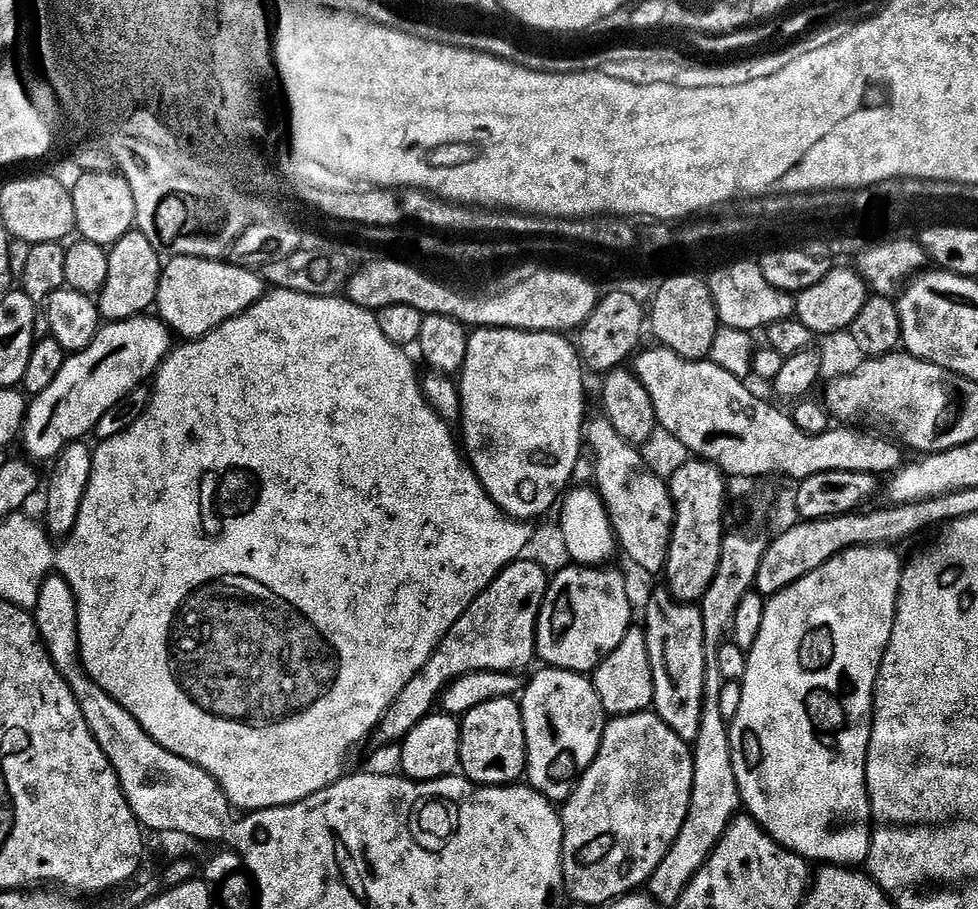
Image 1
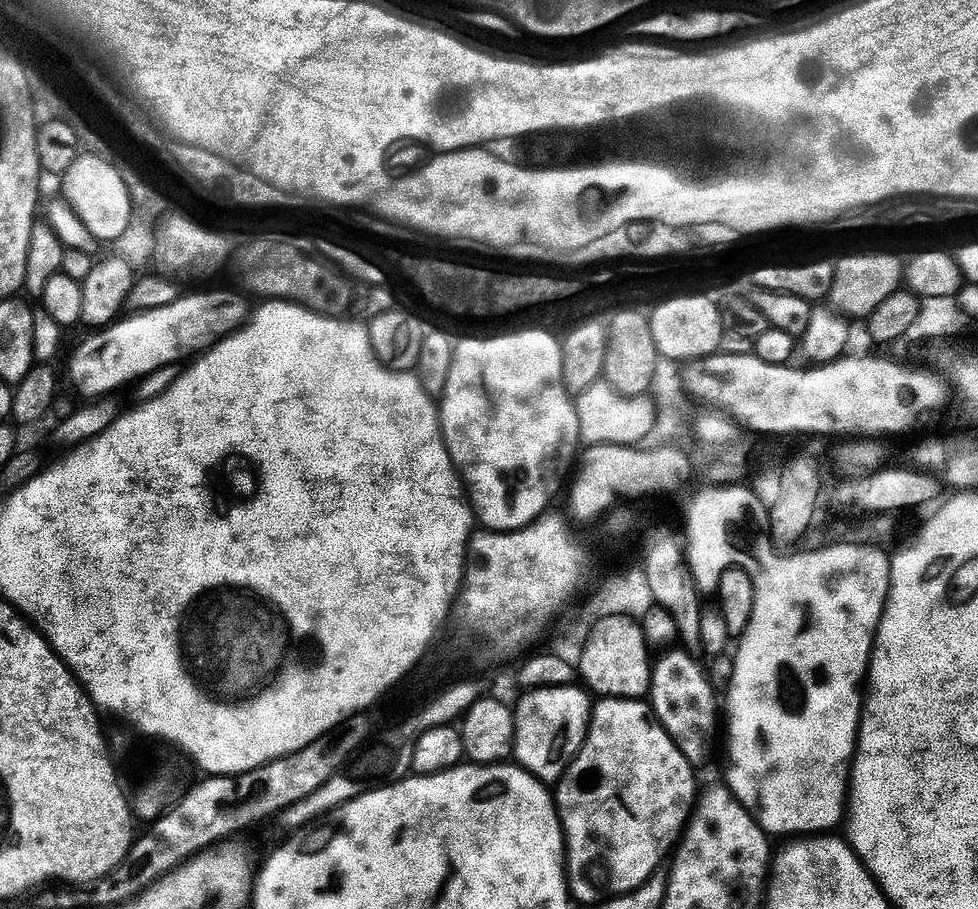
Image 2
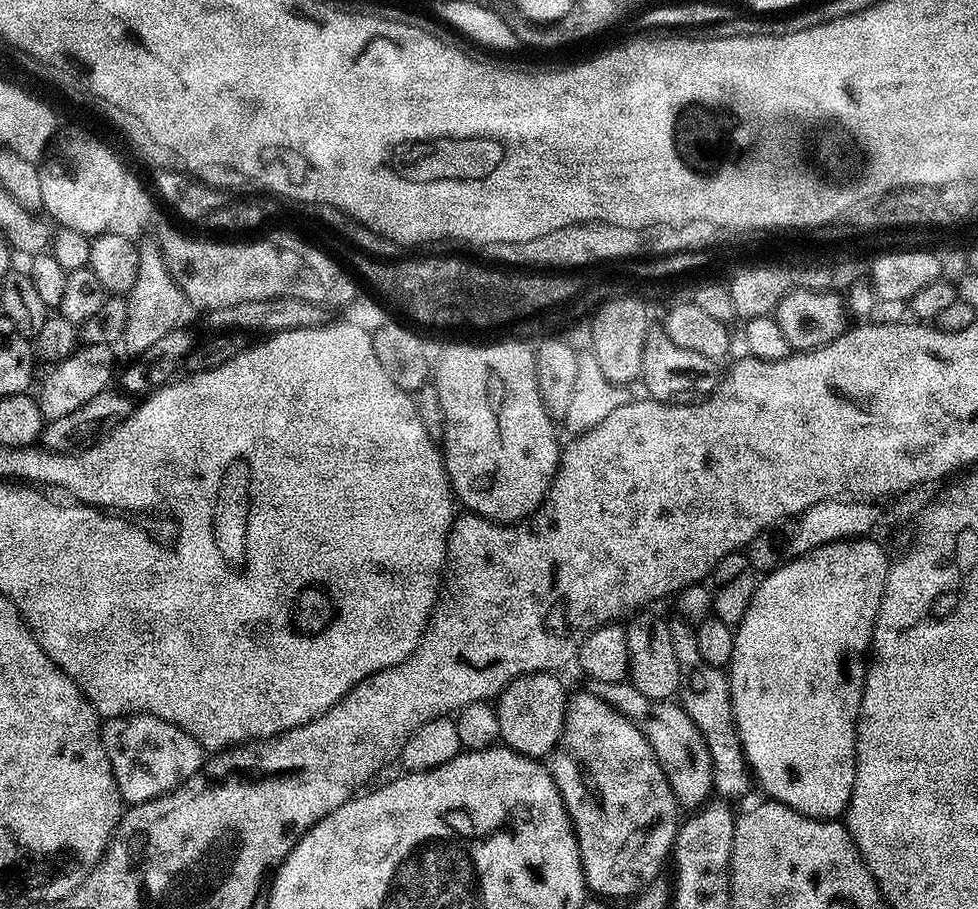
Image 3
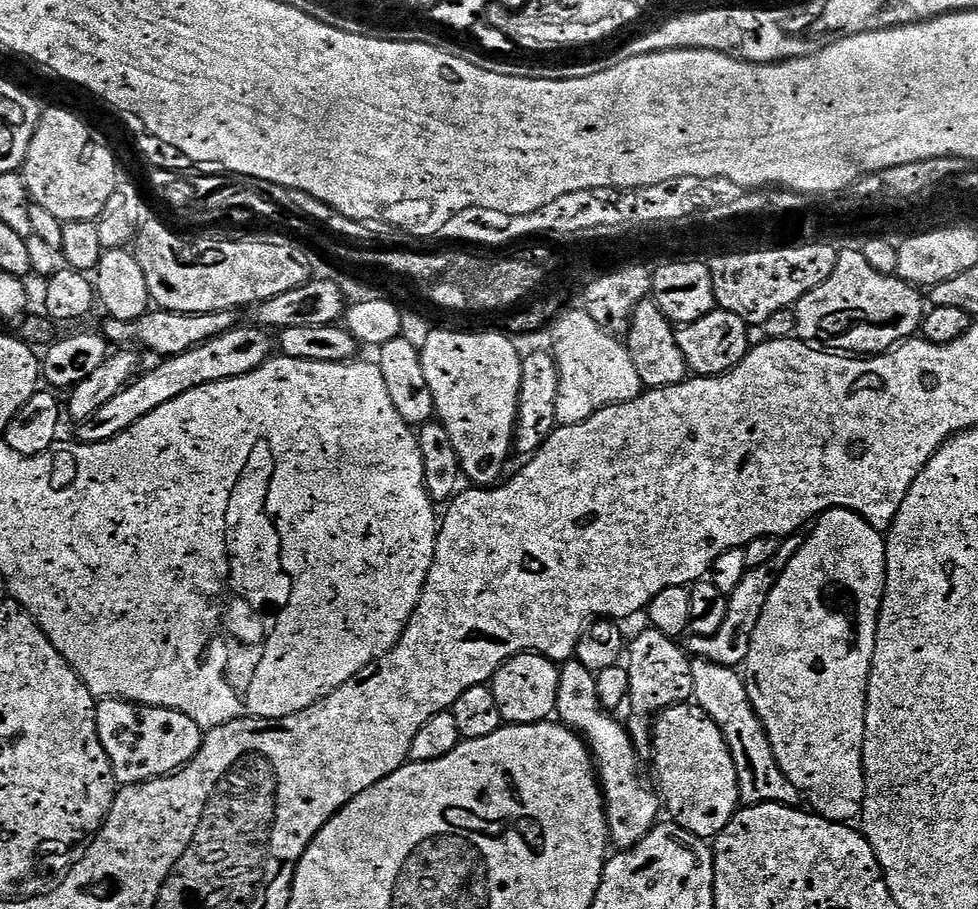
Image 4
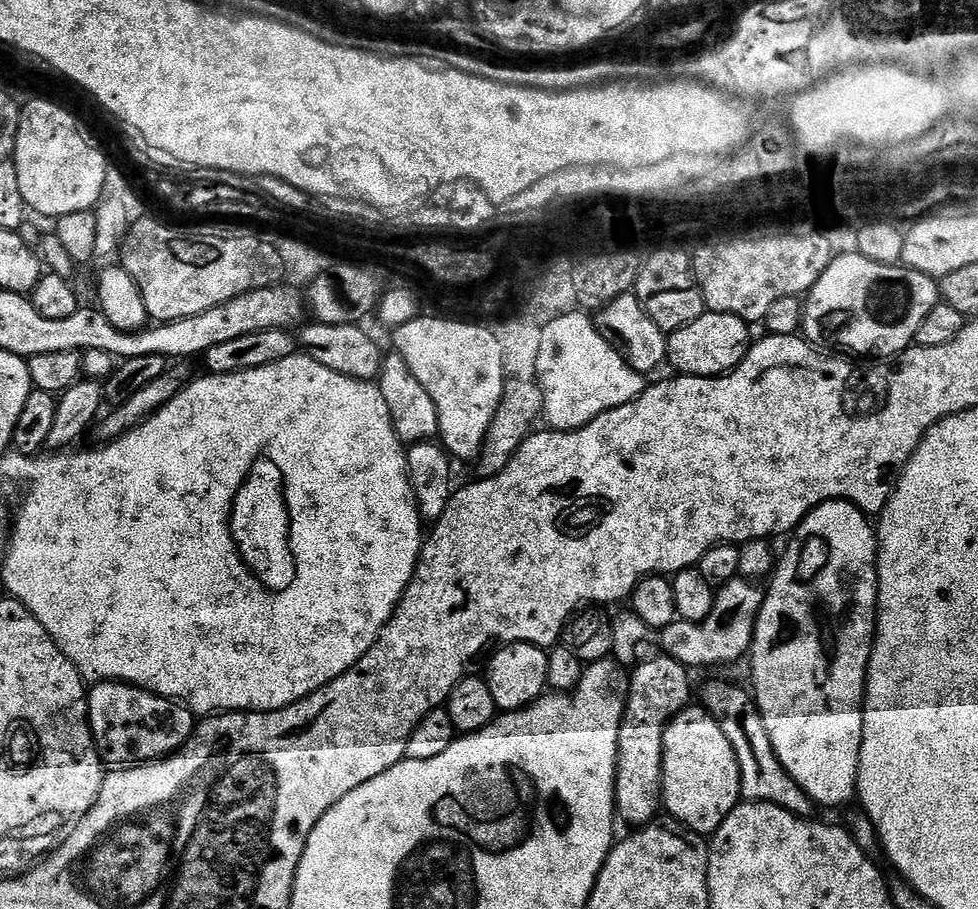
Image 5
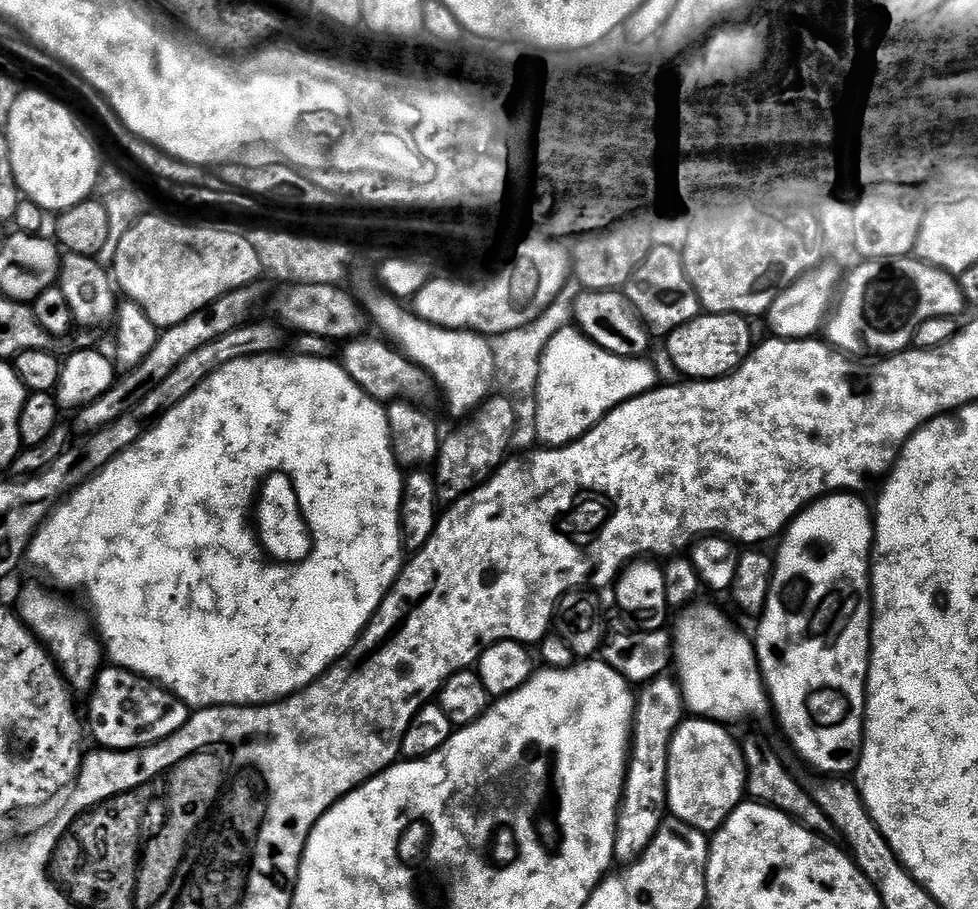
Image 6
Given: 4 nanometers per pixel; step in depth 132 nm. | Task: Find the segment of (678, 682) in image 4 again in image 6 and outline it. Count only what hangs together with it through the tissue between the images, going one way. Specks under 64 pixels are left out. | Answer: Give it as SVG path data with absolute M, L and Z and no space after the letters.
M665 674L648 681L636 696L636 713L632 719L632 743L628 758L628 775L624 777L624 795L620 802L620 812L616 815L616 841L614 860L617 865L635 864L664 824L668 812L668 763L670 762L670 742L680 721L685 719L686 709L677 681Z

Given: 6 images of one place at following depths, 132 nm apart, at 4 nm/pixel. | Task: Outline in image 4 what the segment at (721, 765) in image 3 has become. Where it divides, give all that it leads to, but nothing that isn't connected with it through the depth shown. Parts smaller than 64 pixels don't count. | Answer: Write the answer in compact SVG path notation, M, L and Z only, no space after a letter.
M692 660L694 702L722 730L738 774L740 798L745 805L784 804L795 808L801 803L800 791L786 778L778 766L774 750L768 741L764 723L758 718L748 697L743 675L735 668L727 668L709 660Z

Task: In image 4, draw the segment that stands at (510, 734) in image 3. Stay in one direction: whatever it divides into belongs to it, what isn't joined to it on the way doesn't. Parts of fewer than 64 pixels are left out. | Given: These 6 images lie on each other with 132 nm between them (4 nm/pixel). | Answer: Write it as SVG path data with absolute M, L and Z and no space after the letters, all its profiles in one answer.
M520 652L510 657L492 675L490 687L498 702L504 724L543 724L553 719L558 698L559 667L536 652Z

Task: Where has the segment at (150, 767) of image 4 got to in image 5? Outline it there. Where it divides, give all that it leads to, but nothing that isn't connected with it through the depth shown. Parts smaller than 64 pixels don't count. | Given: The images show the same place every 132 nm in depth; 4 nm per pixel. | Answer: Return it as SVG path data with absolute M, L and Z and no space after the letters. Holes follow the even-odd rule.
M102 680L87 689L88 721L100 759L112 766L135 766L180 751L191 738L198 723L197 717L183 703L167 700L135 684L119 680ZM108 748L108 750L103 750Z

